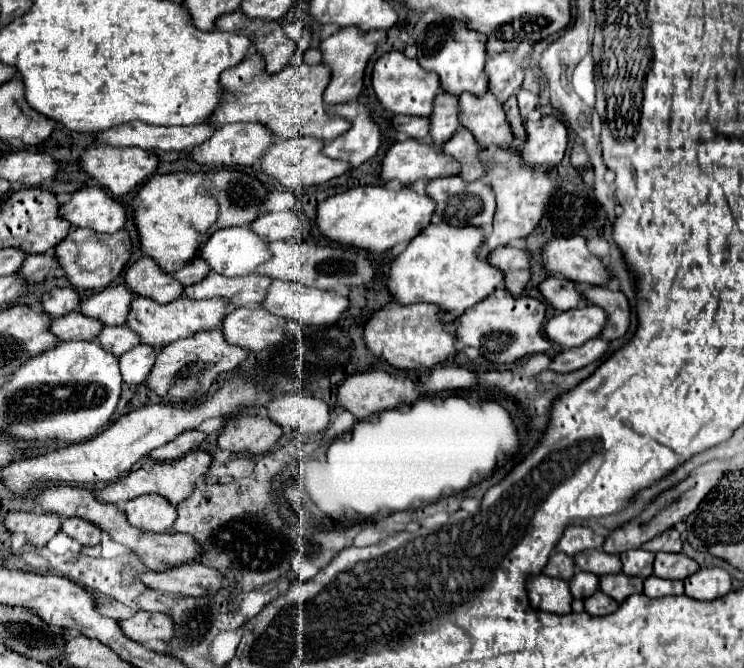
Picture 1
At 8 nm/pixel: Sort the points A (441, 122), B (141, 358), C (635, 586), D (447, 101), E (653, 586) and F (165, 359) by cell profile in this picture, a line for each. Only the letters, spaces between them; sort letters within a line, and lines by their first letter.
A D
B
C
E
F

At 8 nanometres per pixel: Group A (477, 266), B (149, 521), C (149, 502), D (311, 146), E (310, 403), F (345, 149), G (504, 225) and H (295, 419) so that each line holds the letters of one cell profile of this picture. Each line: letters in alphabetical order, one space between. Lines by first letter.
A
B C
D
E H
F
G

